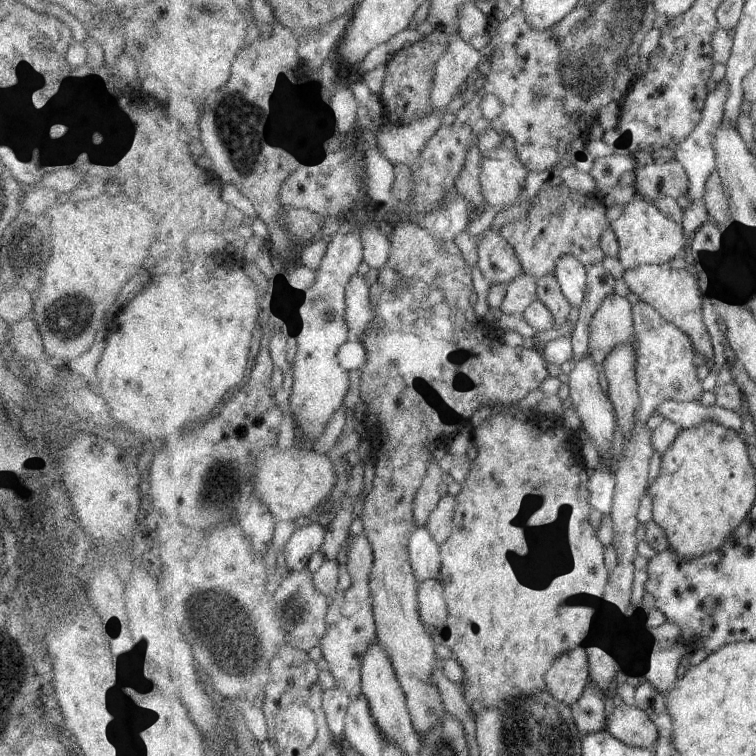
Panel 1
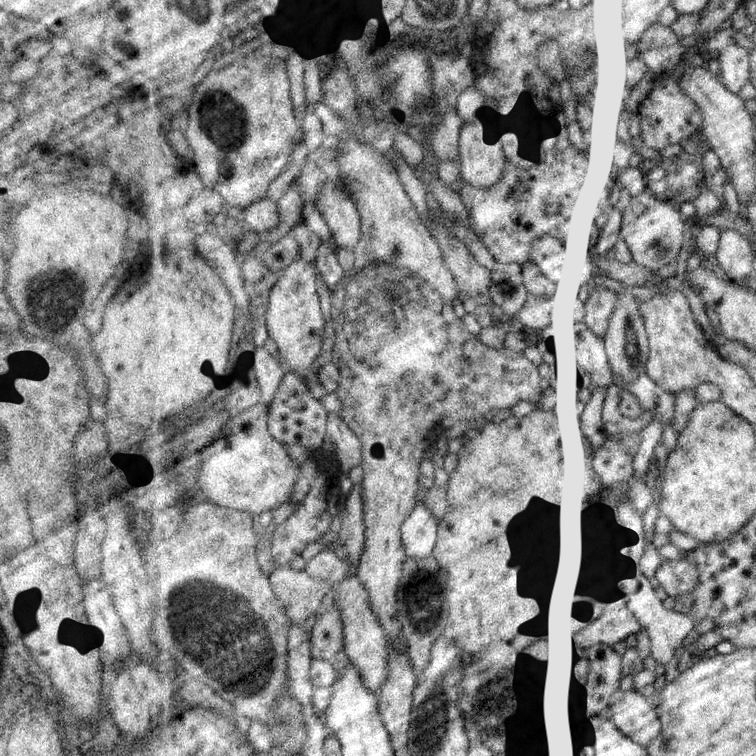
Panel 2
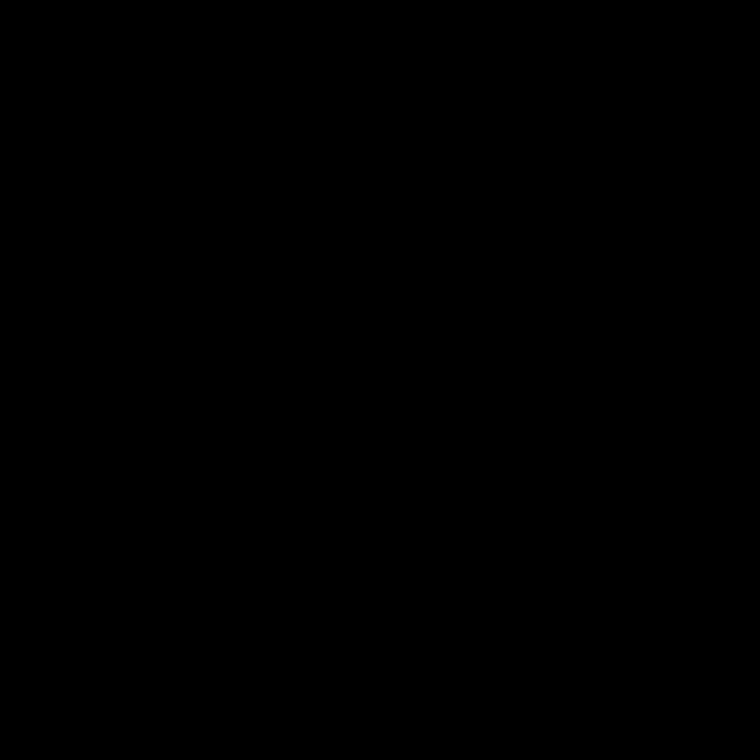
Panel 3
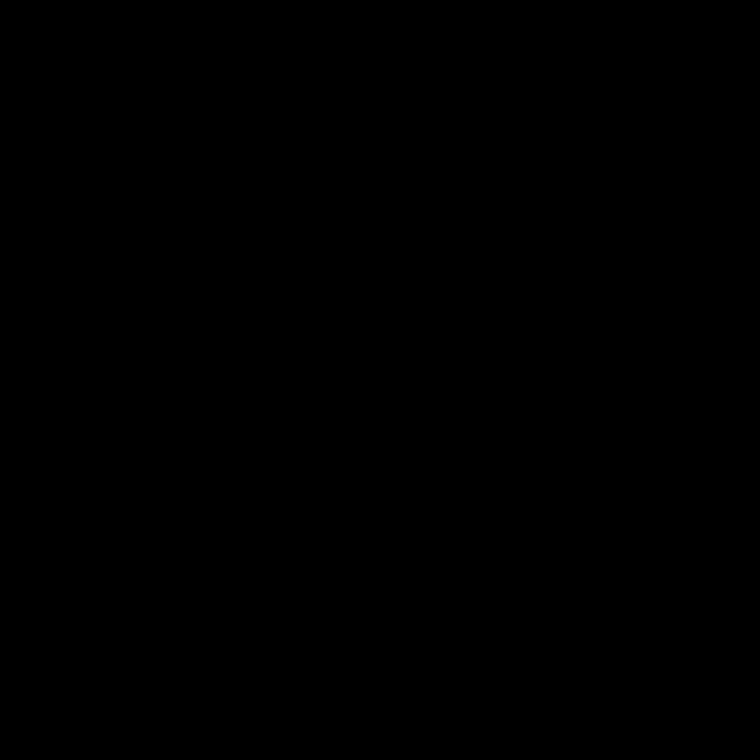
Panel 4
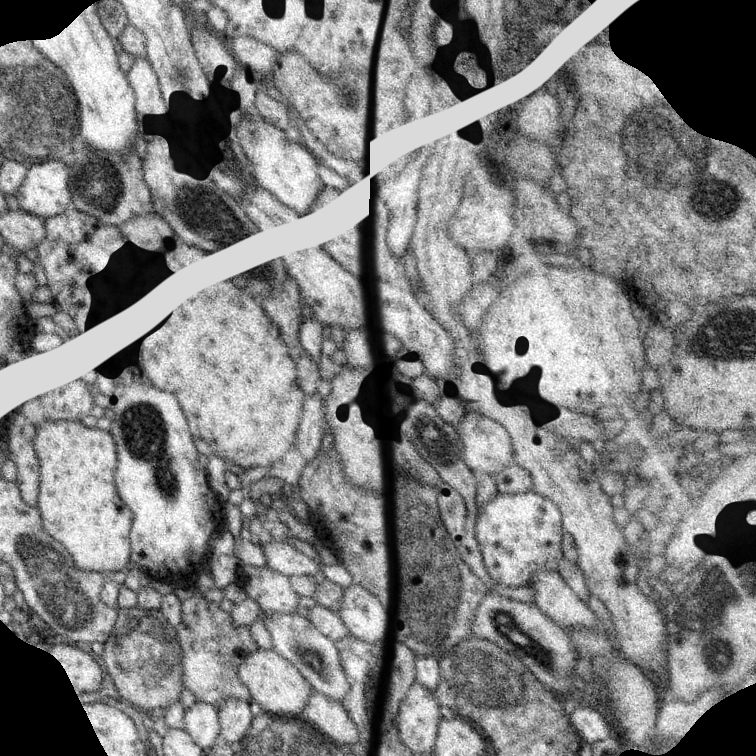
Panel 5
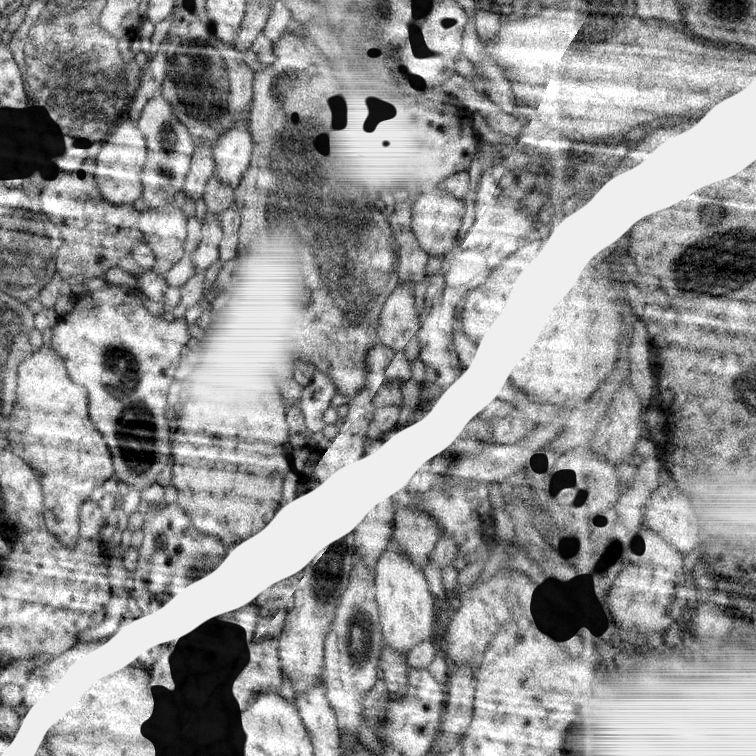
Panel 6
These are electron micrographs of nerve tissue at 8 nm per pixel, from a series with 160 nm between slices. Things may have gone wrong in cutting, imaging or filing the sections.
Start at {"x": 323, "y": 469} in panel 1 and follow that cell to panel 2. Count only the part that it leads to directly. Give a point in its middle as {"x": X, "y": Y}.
{"x": 248, "y": 470}

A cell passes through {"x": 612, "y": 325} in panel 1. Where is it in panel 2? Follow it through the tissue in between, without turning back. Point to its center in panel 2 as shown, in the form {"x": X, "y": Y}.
{"x": 602, "y": 303}

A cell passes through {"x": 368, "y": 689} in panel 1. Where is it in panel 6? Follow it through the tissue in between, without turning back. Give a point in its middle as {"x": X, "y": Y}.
{"x": 415, "y": 535}

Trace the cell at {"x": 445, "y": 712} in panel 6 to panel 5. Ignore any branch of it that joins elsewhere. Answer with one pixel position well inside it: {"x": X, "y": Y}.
{"x": 258, "y": 57}

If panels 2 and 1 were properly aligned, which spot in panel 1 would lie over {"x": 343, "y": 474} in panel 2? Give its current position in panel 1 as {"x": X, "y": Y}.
{"x": 352, "y": 475}

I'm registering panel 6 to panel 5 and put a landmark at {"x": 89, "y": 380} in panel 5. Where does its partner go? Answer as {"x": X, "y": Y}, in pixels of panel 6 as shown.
{"x": 121, "y": 525}

